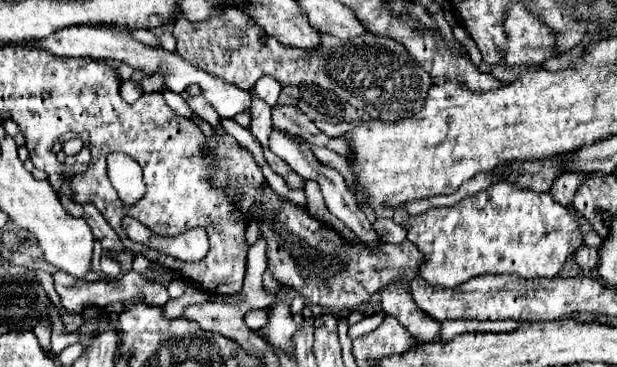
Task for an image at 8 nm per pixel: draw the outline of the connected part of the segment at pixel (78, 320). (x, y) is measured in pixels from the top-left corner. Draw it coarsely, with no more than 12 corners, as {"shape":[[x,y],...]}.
{"shape":[[65,310],[59,312],[65,330],[79,330],[83,326],[81,314],[69,316]]}

